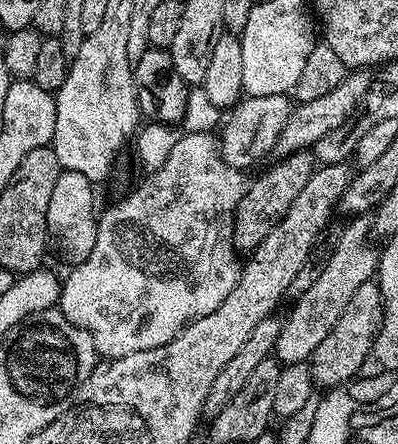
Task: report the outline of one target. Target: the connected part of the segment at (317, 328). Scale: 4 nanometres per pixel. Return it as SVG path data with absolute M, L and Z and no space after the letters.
M357 216L346 222L349 223L346 224L345 231L338 236L337 243L332 243L319 280L315 280L315 284L311 284L307 292L299 295L292 303L293 307L290 308L289 315L284 315L275 357L278 362L286 366L308 362L313 357L315 348L323 344L327 332L335 328L335 320L343 316L343 308L347 308L351 296L355 296L355 291L359 289L359 284L370 281L376 275L379 250L369 243L370 219Z

